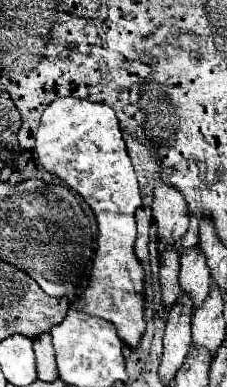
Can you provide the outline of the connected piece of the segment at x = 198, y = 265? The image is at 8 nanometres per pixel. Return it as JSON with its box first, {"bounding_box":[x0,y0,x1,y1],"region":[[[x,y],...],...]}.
{"bounding_box":[179,249,211,305],"region":[[[189,249],[189,253],[181,253],[181,271],[179,271],[179,285],[185,295],[191,297],[193,305],[203,305],[205,297],[211,291],[211,277],[209,267],[205,265],[205,255],[201,249]]]}

